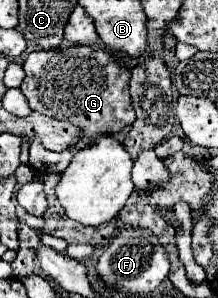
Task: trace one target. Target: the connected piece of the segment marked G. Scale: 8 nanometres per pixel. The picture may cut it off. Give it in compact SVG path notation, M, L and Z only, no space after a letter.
M91 46L39 50L25 58L23 70L25 78L19 88L25 94L31 110L71 122L83 132L85 142L91 140L97 130L115 134L135 120L129 98L129 68L117 60L111 50Z

